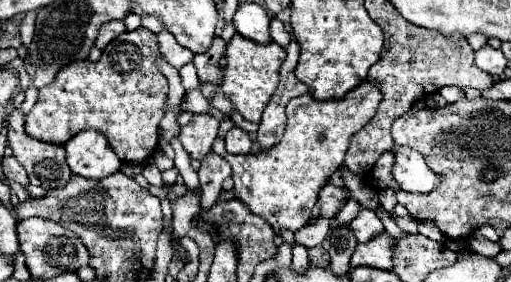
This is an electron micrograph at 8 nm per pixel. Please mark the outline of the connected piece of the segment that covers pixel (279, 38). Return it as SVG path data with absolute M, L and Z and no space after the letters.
M274 16L272 22L270 22L270 36L272 36L272 40L274 40L276 44L280 44L282 48L286 48L286 46L290 44L290 40L292 40L286 24L284 24L282 20L278 20L276 16Z

